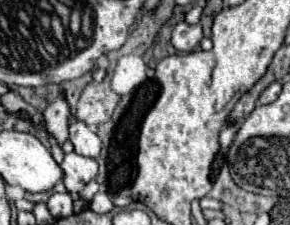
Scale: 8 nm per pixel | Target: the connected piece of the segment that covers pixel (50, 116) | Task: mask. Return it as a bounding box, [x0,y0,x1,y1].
[43,93,70,145]

